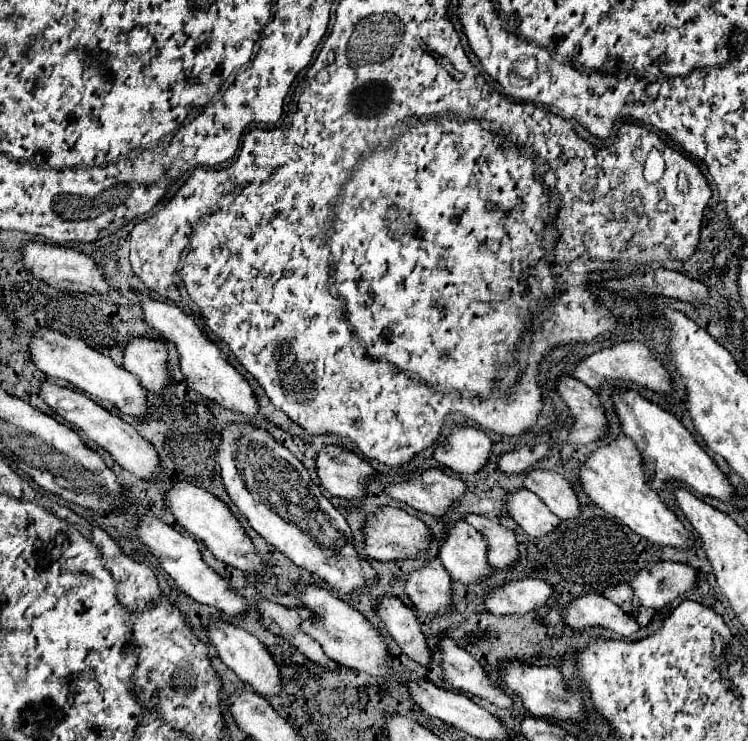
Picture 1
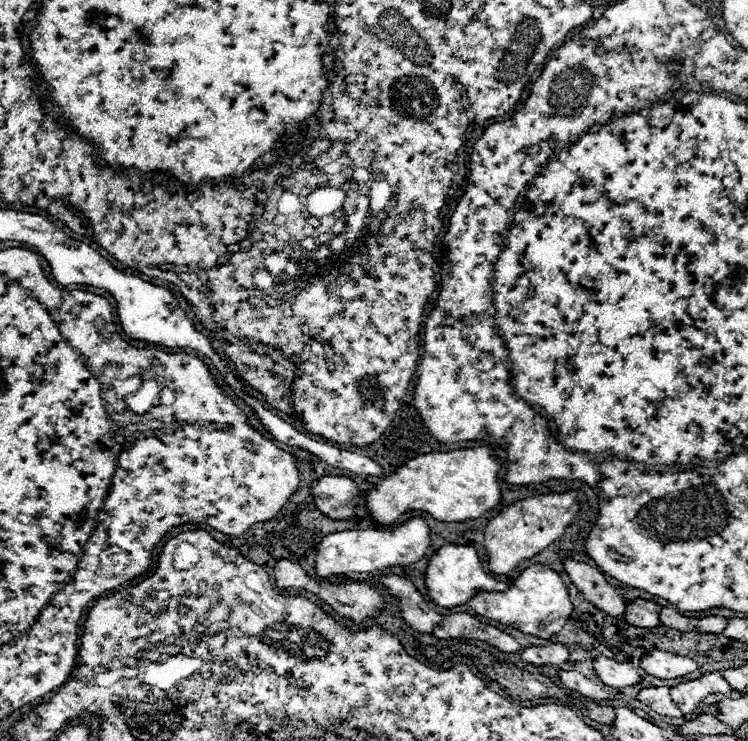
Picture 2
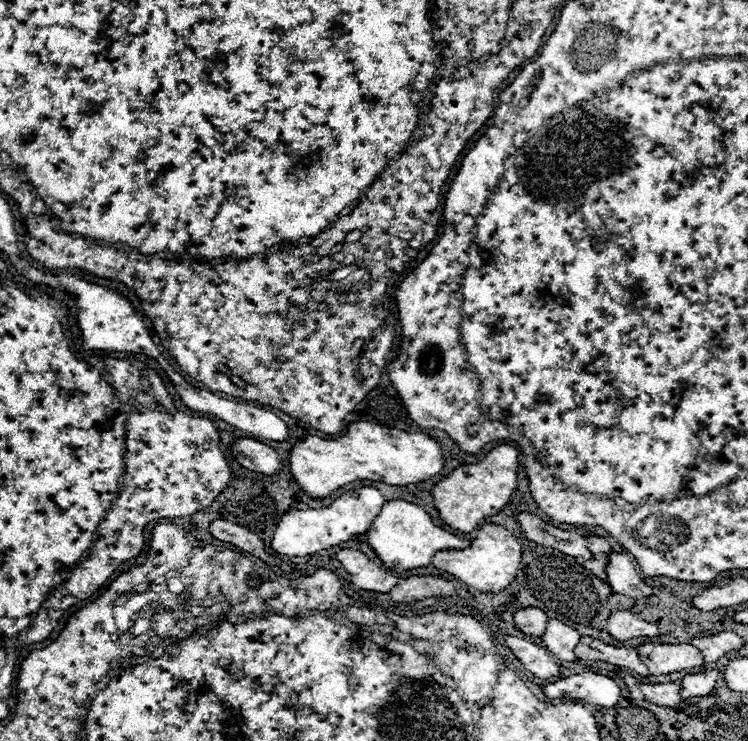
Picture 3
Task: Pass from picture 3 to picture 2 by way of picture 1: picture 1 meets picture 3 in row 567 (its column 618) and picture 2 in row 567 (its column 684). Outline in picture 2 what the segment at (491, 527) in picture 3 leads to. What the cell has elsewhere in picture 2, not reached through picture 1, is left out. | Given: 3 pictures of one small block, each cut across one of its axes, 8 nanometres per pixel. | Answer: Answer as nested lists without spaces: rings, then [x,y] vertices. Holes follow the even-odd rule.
[[[544,564],[528,566],[518,576],[518,580],[510,584],[506,592],[482,592],[476,598],[472,598],[468,606],[484,618],[502,622],[506,626],[512,626],[524,634],[532,634],[542,640],[548,640],[554,634],[558,634],[574,610],[568,586],[562,582],[562,578],[554,570],[550,570]]]

